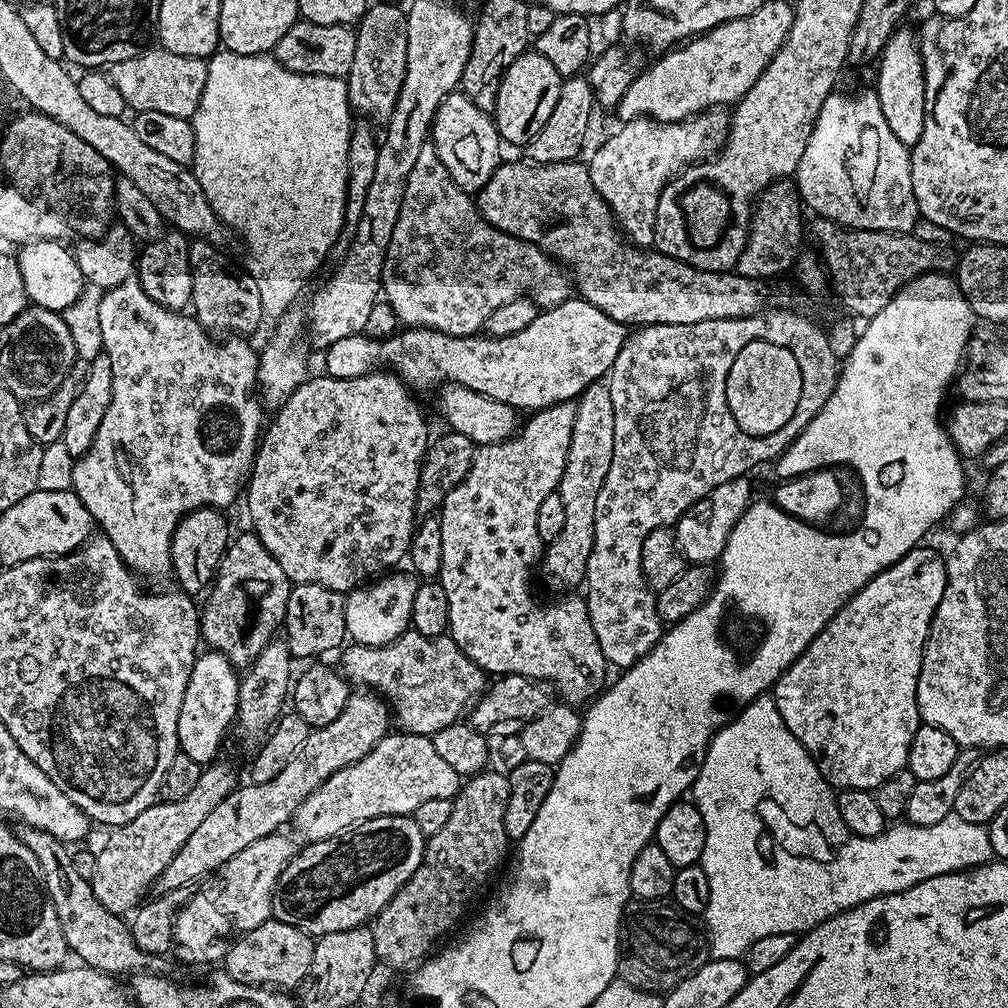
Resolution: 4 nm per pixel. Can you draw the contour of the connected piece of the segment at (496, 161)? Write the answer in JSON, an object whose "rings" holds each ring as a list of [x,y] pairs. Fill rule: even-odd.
{"rings":[[[459,90],[445,98],[438,106],[436,117],[432,120],[430,142],[435,146],[442,166],[448,171],[448,177],[460,189],[469,194],[479,194],[502,163],[502,157],[500,157],[502,141],[496,133],[495,119],[489,113],[483,112],[478,106],[474,106],[474,102],[470,102],[470,98],[466,98],[464,93]]]}

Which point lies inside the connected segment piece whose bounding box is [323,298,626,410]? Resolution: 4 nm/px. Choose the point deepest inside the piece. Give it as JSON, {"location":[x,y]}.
{"location":[569,347]}

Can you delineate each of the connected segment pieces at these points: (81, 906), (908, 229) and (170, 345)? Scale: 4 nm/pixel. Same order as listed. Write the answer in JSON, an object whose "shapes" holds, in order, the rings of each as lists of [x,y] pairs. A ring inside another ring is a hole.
{"shapes":[[[[27,826],[21,827],[18,835],[21,842],[30,846],[30,850],[34,850],[34,854],[38,858],[38,866],[42,866],[44,885],[48,891],[48,897],[54,902],[54,910],[60,919],[62,934],[68,943],[69,953],[73,957],[77,956],[80,959],[77,961],[81,965],[109,974],[121,974],[120,972],[160,974],[165,971],[165,957],[151,956],[138,950],[132,937],[131,927],[125,921],[123,924],[120,921],[123,919],[117,913],[106,910],[106,906],[102,906],[102,902],[98,902],[98,898],[94,898],[90,881],[81,878],[78,875],[78,870],[74,870],[72,852],[65,841],[46,834],[40,828]]],[[[875,91],[860,92],[857,96],[833,94],[826,98],[810,134],[810,142],[806,142],[802,162],[796,167],[796,191],[805,209],[813,208],[817,217],[832,220],[841,227],[875,232],[911,233],[914,230],[922,242],[951,245],[954,237],[950,230],[938,226],[938,222],[920,218],[912,188],[910,153],[909,147],[899,142],[886,124]]],[[[135,279],[107,289],[101,296],[104,297],[96,308],[96,320],[100,323],[100,340],[104,343],[103,355],[110,358],[112,397],[110,404],[106,406],[106,412],[102,414],[102,422],[98,426],[98,432],[92,438],[92,444],[74,463],[71,491],[78,494],[86,510],[90,510],[95,527],[110,538],[114,550],[118,550],[125,566],[131,568],[137,577],[164,575],[167,577],[172,571],[172,535],[184,513],[209,506],[224,510],[227,509],[227,504],[235,500],[239,492],[241,495],[242,481],[252,467],[252,458],[258,447],[258,437],[262,432],[262,420],[260,424],[262,404],[258,399],[256,382],[258,352],[255,347],[252,349],[244,338],[224,338],[221,339],[224,340],[221,344],[215,344],[212,341],[215,339],[199,324],[195,315],[158,306],[158,302],[154,302]]]]}

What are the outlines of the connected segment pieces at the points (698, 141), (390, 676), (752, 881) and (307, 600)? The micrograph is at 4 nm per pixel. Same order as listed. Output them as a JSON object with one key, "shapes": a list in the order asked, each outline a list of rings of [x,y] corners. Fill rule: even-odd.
{"shapes":[[[[727,111],[699,112],[697,116],[689,116],[686,120],[677,120],[671,124],[661,124],[659,120],[651,118],[629,119],[593,154],[592,160],[587,161],[590,182],[594,190],[608,203],[608,208],[615,216],[617,225],[633,245],[648,246],[653,243],[656,235],[658,198],[668,181],[673,180],[685,168],[717,155],[727,145],[730,116],[729,113],[724,112]]],[[[409,630],[386,646],[349,643],[339,656],[344,679],[383,697],[390,705],[395,727],[397,724],[400,732],[415,736],[431,738],[444,727],[457,723],[486,688],[484,669],[466,658],[448,634],[423,636]]],[[[768,694],[759,696],[757,700],[747,704],[745,708],[741,708],[739,712],[735,713],[734,719],[720,728],[712,737],[712,741],[706,745],[706,751],[699,761],[696,779],[691,781],[691,792],[693,796],[691,799],[706,822],[706,846],[700,864],[706,870],[706,879],[710,881],[710,902],[702,913],[702,920],[706,925],[711,955],[716,958],[721,956],[743,957],[746,949],[754,942],[758,942],[758,938],[766,938],[766,934],[803,934],[814,926],[826,922],[831,916],[836,916],[839,912],[844,912],[867,900],[901,892],[918,882],[926,882],[930,878],[938,878],[942,874],[980,868],[993,859],[987,827],[974,822],[966,822],[966,818],[955,814],[942,818],[942,822],[934,822],[930,826],[896,822],[885,827],[884,832],[874,838],[862,838],[851,832],[846,826],[846,822],[842,822],[842,814],[838,814],[832,785],[822,778],[818,766],[812,761],[810,754],[802,746],[802,742],[798,742],[798,738],[794,738],[794,734],[790,734],[790,730],[782,722],[782,714],[778,714],[776,701]]],[[[292,585],[282,625],[282,636],[288,643],[289,654],[292,658],[297,661],[304,660],[303,662],[311,661],[313,658],[324,658],[327,652],[334,651],[335,653],[345,643],[348,636],[345,599],[345,593],[335,592],[326,586]]]]}

